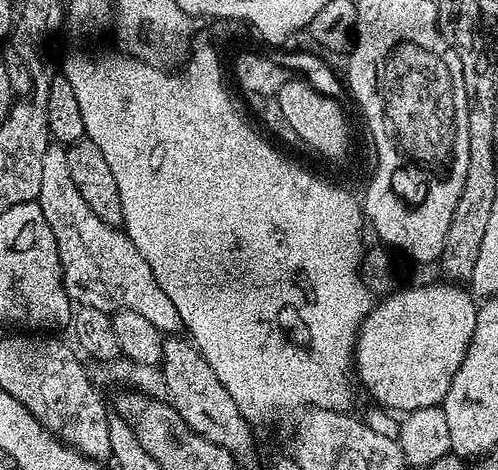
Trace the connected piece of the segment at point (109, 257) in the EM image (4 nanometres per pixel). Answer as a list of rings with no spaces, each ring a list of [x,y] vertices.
[[[48,145],[43,150],[37,202],[57,241],[59,263],[63,267],[63,288],[71,300],[108,313],[124,309],[135,311],[153,321],[157,330],[164,333],[180,330],[177,309],[173,309],[173,301],[169,301],[162,287],[157,285],[146,256],[137,253],[122,230],[101,221],[101,217],[85,205],[85,197],[77,193],[77,185],[73,185],[73,177],[69,177],[67,153],[62,146]]]

